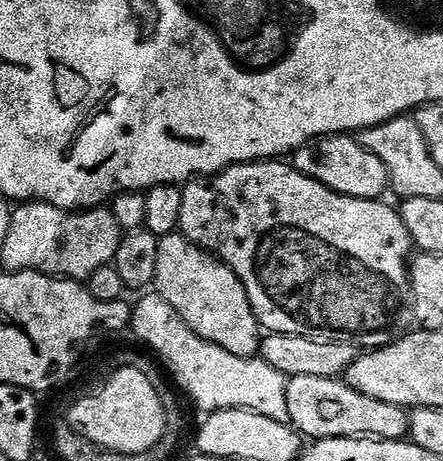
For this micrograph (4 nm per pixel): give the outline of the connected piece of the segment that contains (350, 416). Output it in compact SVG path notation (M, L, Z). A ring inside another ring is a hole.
M318 375L289 377L286 387L286 407L290 407L292 428L308 439L325 441L331 437L374 437L382 441L403 441L409 436L409 410L402 405L382 403L382 399L370 399L370 395L362 395L362 391L354 391L354 387L350 387L344 379Z

